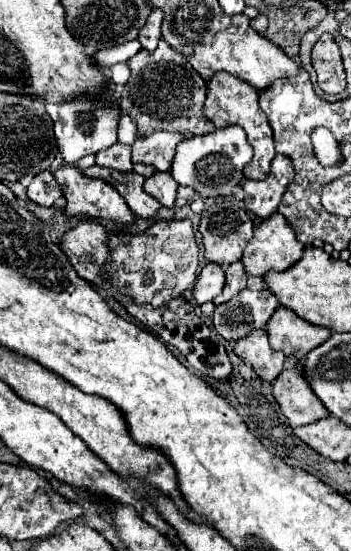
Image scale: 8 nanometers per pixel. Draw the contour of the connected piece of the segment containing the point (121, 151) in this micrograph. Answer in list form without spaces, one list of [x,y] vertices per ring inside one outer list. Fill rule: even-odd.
[[[115,144],[107,150],[101,150],[95,158],[97,166],[103,168],[113,168],[119,172],[131,172],[133,164],[131,164],[131,146],[123,146],[123,144]]]

